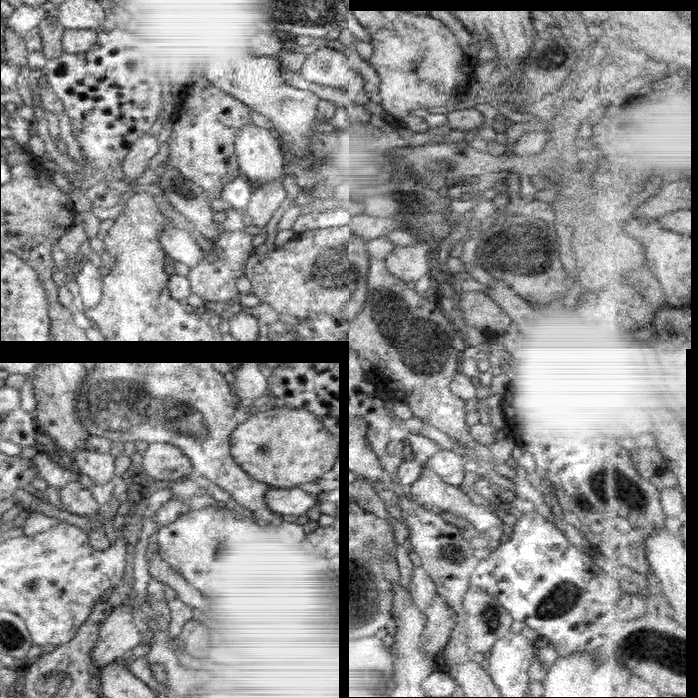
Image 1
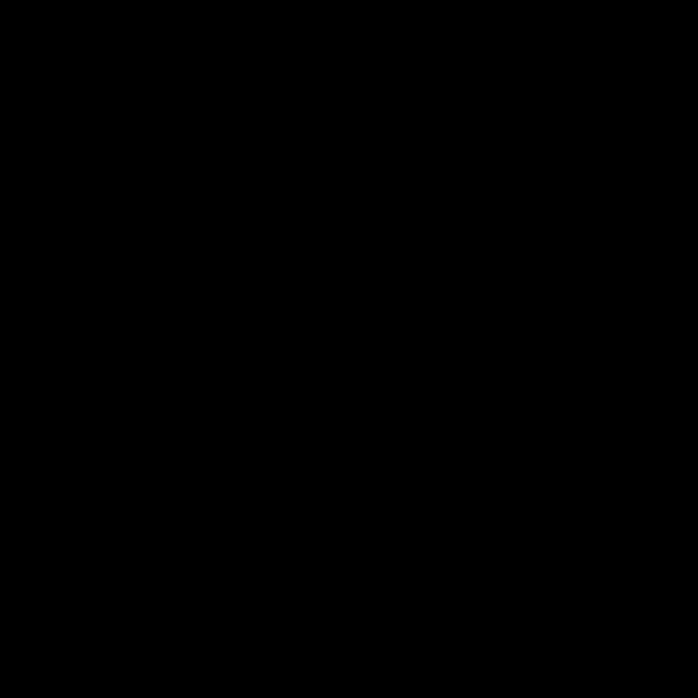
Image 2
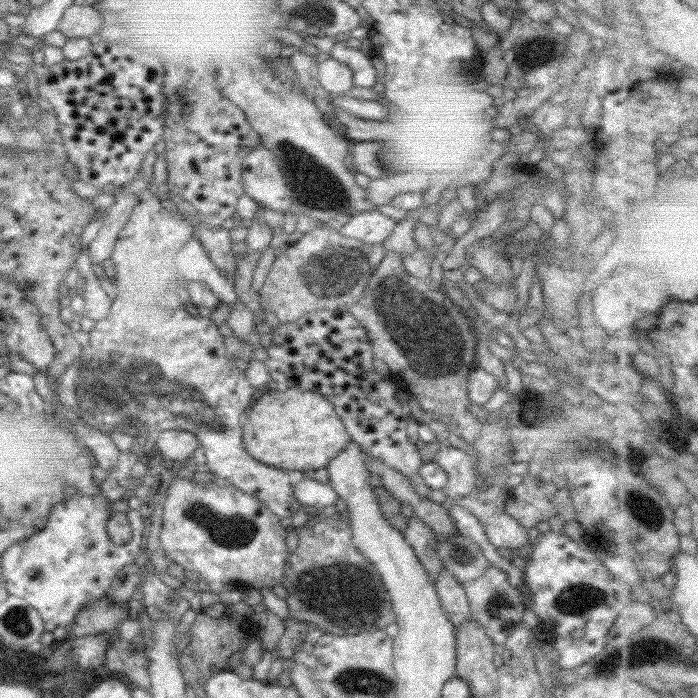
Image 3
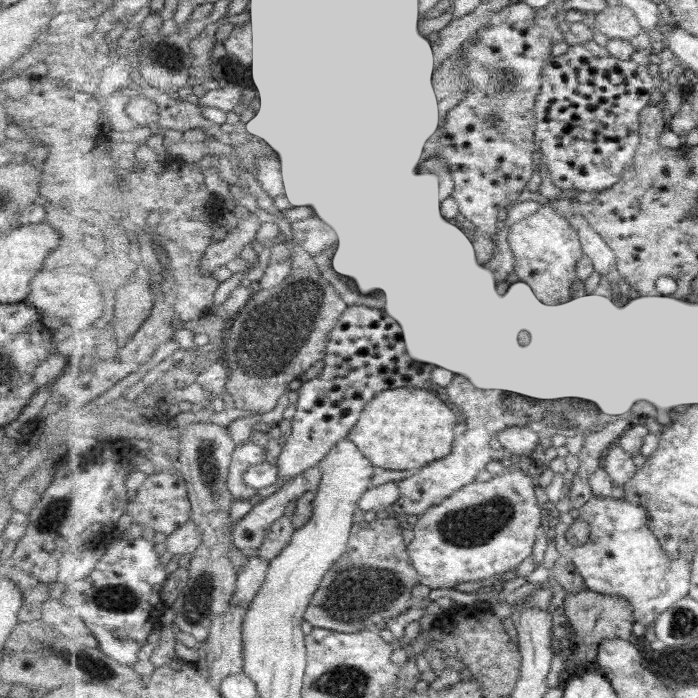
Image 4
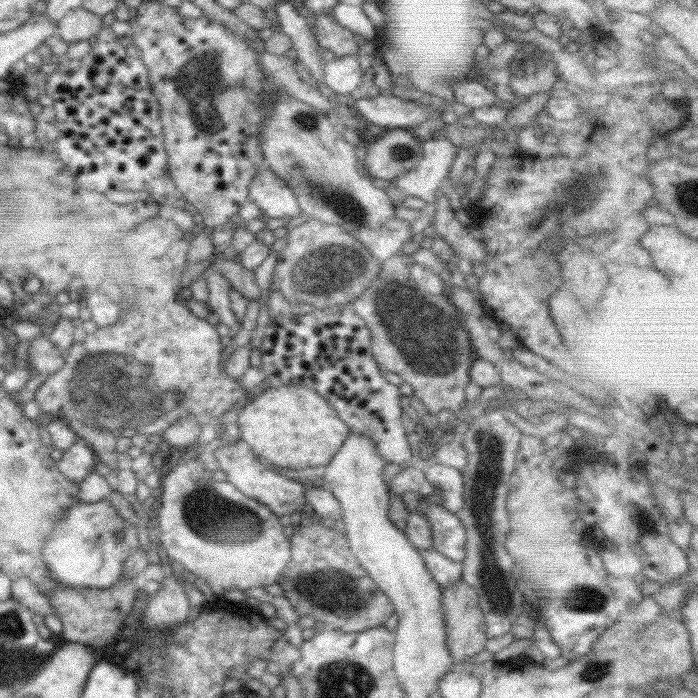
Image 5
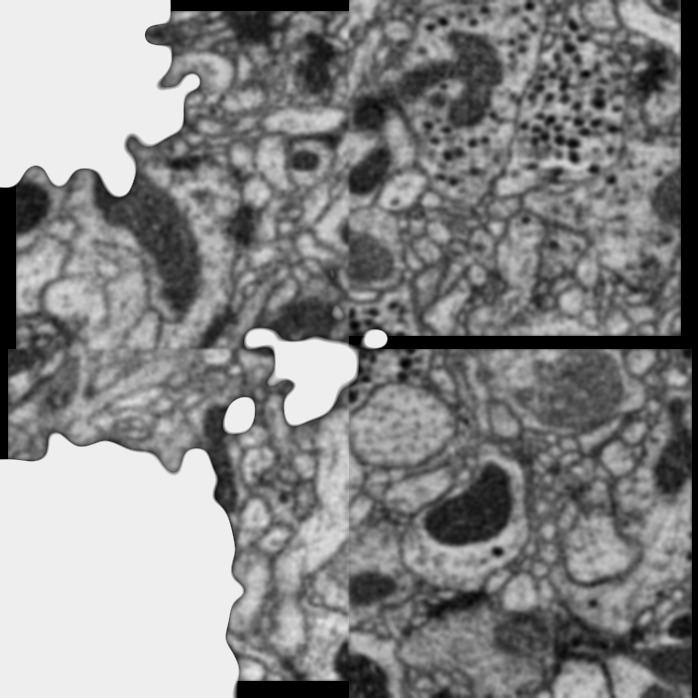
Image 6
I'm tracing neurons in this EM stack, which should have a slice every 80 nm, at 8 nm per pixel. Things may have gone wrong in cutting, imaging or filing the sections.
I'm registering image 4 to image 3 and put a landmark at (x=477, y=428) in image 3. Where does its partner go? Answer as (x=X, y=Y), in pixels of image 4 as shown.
(x=220, y=428)

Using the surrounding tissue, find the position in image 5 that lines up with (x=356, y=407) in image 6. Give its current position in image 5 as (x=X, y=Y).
(x=334, y=408)

